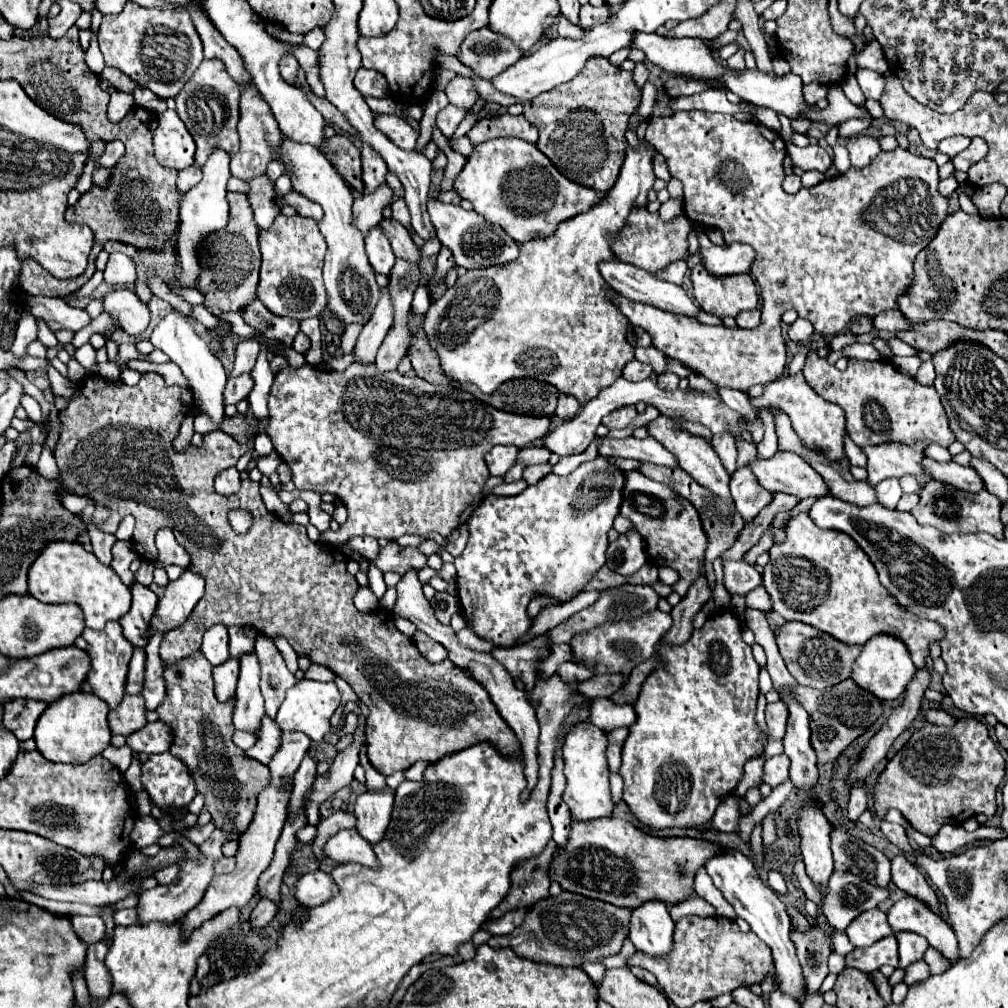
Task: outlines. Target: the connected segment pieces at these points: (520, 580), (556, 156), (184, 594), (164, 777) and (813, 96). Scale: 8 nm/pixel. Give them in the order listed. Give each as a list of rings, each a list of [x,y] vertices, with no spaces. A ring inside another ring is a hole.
[[[596,457],[594,461],[582,463],[566,477],[550,473],[536,485],[528,485],[520,495],[484,497],[468,521],[468,545],[454,559],[458,571],[458,599],[464,611],[466,629],[476,633],[480,639],[494,643],[494,647],[516,647],[534,625],[534,619],[526,611],[534,597],[540,595],[562,605],[582,593],[584,585],[588,585],[588,581],[592,581],[598,569],[606,563],[608,531],[620,511],[622,487],[622,471],[604,457]]]
[[[592,57],[572,81],[524,105],[524,117],[540,131],[536,147],[550,157],[562,175],[606,193],[616,183],[624,163],[628,147],[624,131],[630,115],[640,105],[640,97],[642,89],[634,83],[632,71],[624,71],[604,57]]]
[[[186,567],[182,577],[168,583],[164,597],[158,601],[158,611],[152,619],[152,633],[180,627],[188,619],[188,613],[192,613],[200,597],[204,597],[204,577],[192,573]]]
[[[168,751],[160,753],[160,755],[150,755],[150,759],[142,763],[142,789],[150,795],[154,805],[158,805],[160,809],[174,807],[174,805],[186,807],[196,795],[196,785],[190,777],[186,765],[180,759],[172,757]]]
[[[812,83],[812,85],[806,85],[804,87],[804,99],[810,105],[814,105],[818,99],[824,99],[826,93],[828,93],[828,87],[824,87],[820,83]]]

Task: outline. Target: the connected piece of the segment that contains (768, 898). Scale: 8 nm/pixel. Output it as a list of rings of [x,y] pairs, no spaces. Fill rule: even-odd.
[[[728,849],[728,853],[714,857],[714,859],[708,859],[708,865],[704,865],[704,867],[706,867],[708,875],[712,877],[714,885],[726,897],[726,901],[734,907],[736,915],[742,917],[752,927],[752,931],[772,949],[772,959],[776,965],[776,987],[782,993],[788,993],[792,999],[804,1003],[804,999],[806,999],[804,973],[802,973],[802,965],[798,963],[798,957],[796,957],[796,947],[792,945],[792,939],[790,939],[792,923],[790,923],[790,917],[784,909],[784,903],[758,877],[752,861],[748,857],[744,857],[744,853],[738,849]]]

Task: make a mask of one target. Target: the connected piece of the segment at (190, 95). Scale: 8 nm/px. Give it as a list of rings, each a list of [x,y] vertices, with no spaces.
[[[210,59],[202,61],[202,65],[196,69],[192,79],[184,85],[184,89],[176,97],[176,113],[184,121],[186,129],[196,141],[196,163],[202,167],[208,159],[208,155],[214,149],[226,149],[230,153],[236,153],[240,143],[238,143],[238,101],[240,101],[240,85],[228,77],[224,63]]]

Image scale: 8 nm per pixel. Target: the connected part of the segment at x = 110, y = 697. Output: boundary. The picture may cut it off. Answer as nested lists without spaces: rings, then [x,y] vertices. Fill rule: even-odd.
[[[110,621],[104,629],[100,631],[94,631],[94,629],[84,629],[82,637],[86,639],[88,647],[88,655],[92,659],[92,669],[88,673],[88,683],[90,687],[94,689],[94,693],[104,699],[110,709],[116,709],[124,697],[124,683],[126,683],[126,673],[128,673],[128,663],[130,663],[130,657],[132,657],[132,651],[134,647],[126,641],[126,637],[122,635],[122,629],[120,629],[120,623],[116,621]]]

